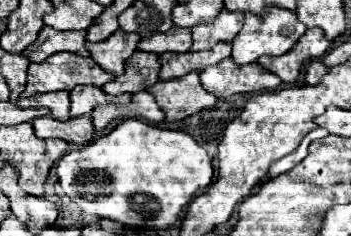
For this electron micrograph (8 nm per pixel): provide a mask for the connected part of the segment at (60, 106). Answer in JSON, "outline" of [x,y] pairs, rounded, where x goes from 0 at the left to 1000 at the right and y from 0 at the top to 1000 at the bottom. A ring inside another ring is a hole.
{"outline":[[[140,390],[140,398],[105,398],[88,415],[60,415],[48,432],[54,458],[140,458],[145,492],[157,508],[197,508],[197,390]]]}

